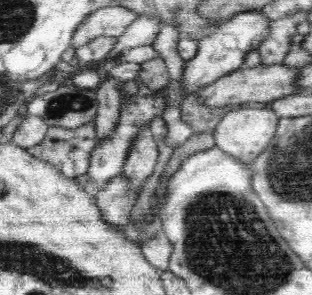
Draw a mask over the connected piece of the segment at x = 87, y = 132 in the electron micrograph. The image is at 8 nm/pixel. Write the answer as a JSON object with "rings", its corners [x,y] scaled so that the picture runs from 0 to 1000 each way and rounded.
{"rings":[[[285,414],[234,437],[163,427],[147,461],[87,512],[186,569],[218,603],[263,597],[282,583],[288,522],[308,495],[301,424]]]}

